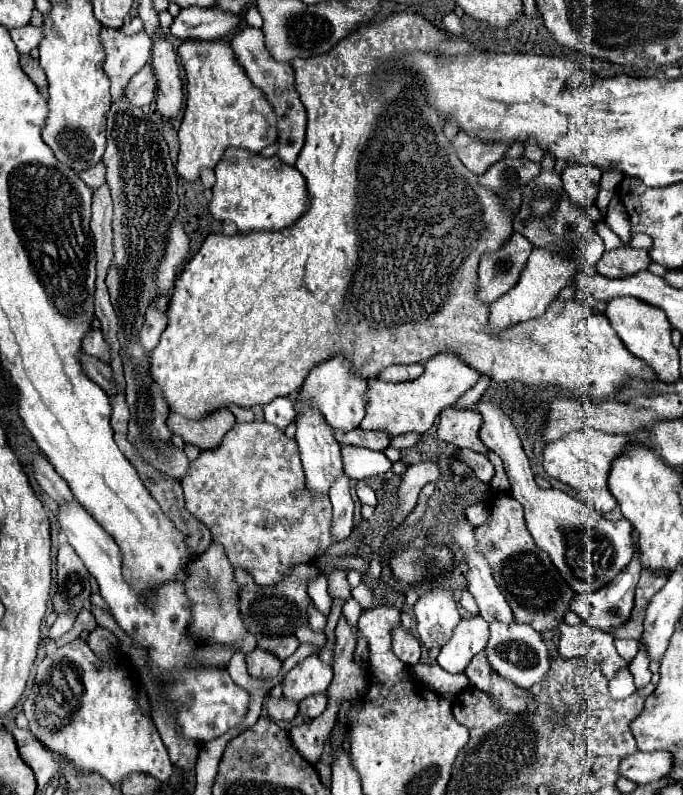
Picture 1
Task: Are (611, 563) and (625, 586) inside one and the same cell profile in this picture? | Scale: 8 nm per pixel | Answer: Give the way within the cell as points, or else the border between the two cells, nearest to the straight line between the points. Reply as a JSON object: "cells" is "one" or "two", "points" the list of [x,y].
{"cells":"two","points":[[575,594],[594,593],[602,589],[607,583],[615,580],[620,570],[623,570],[624,566],[631,562],[634,553],[632,530]]}

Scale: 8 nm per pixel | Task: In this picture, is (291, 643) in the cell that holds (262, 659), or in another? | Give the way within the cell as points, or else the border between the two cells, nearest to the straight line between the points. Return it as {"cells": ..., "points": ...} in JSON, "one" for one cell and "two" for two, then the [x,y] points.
{"cells":"two","points":[[257,646],[271,651],[282,662]]}

